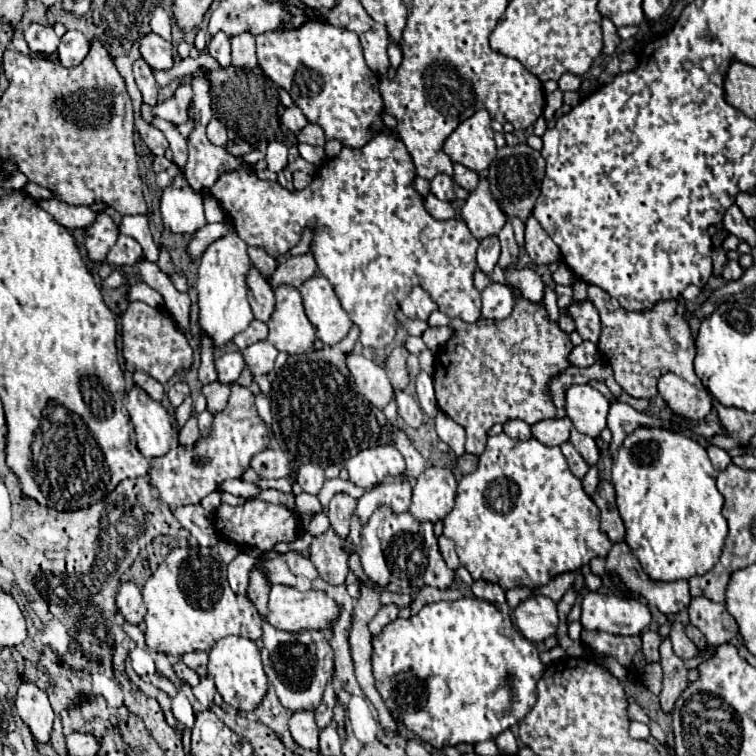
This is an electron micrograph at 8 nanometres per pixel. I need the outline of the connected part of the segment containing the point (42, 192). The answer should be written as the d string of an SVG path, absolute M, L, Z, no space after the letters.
M31 181L23 187L23 191L25 191L29 197L33 197L33 199L51 199L51 197L53 197L51 191L47 191L45 187L39 187L39 185L31 183Z

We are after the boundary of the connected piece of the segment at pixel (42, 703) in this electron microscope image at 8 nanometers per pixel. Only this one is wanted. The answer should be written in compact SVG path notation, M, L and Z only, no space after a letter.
M23 683L15 697L17 715L31 729L31 735L39 743L49 743L53 727L53 709L49 705L47 693L41 691L35 683Z

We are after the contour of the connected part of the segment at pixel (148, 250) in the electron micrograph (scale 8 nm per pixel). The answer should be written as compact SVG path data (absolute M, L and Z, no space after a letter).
M123 215L119 223L119 231L123 235L133 237L141 247L143 255L151 261L157 261L157 247L153 243L149 221L145 215Z

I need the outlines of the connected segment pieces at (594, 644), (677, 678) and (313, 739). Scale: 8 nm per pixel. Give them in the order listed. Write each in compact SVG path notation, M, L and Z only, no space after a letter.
M583 631L581 641L591 647L595 653L613 655L623 667L629 667L633 661L633 655L639 651L639 637L623 637L623 635L611 635L605 631Z
M669 637L661 641L659 653L661 653L661 667L663 667L663 691L659 699L661 699L661 707L665 711L671 711L679 695L683 693L683 687L687 687L687 669L683 665L683 659L679 659L673 653Z
M297 711L293 713L293 717L289 719L289 731L293 741L303 747L303 749L311 749L317 751L317 737L319 737L319 727L315 725L315 717L311 711Z

